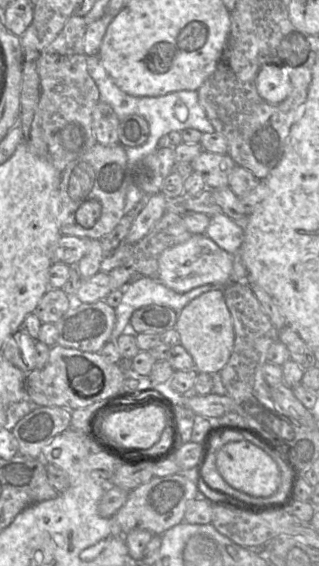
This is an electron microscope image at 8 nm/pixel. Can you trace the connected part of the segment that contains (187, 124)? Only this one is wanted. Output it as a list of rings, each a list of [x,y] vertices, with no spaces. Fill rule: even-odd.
[[[87,56],[87,69],[91,78],[96,83],[99,93],[100,101],[109,104],[117,117],[124,119],[128,115],[139,115],[143,117],[149,124],[149,138],[139,147],[126,148],[126,155],[130,168],[137,164],[144,157],[149,155],[154,150],[158,149],[158,140],[164,135],[169,134],[172,131],[182,132],[184,129],[197,129],[202,133],[213,133],[215,129],[202,106],[199,103],[197,91],[177,91],[158,97],[147,96],[131,96],[122,91],[109,76],[105,68],[103,67],[99,57]]]

